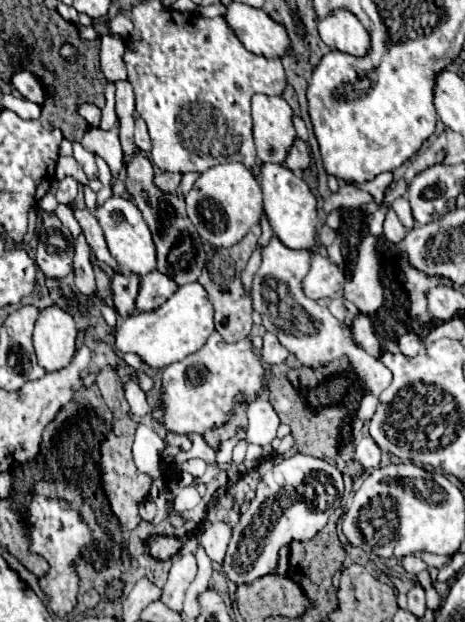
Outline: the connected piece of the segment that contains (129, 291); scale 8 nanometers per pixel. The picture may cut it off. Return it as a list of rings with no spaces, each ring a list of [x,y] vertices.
[[[115,274],[111,280],[113,302],[115,302],[115,308],[123,316],[133,314],[133,302],[137,296],[137,286],[139,286],[139,278],[135,274]]]

